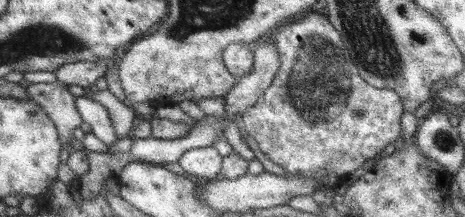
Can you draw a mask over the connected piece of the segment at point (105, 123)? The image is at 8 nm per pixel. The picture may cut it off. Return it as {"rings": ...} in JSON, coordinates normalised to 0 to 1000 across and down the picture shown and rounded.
{"rings":[[[181,442],[168,447],[161,484],[178,558],[194,576],[196,608],[211,641],[219,641],[228,668],[249,654],[249,599],[232,512],[219,484]]]}

